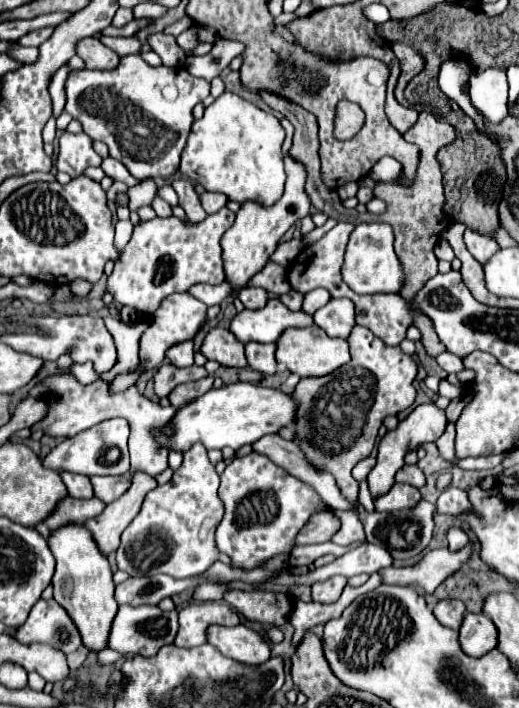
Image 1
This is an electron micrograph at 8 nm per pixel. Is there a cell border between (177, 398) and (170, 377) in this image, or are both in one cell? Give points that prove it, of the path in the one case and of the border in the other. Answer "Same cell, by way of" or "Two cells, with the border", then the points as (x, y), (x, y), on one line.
Two cells, with the border (168, 397), (177, 385), (198, 381), (208, 374)

